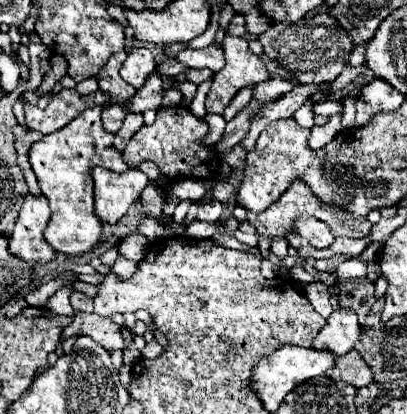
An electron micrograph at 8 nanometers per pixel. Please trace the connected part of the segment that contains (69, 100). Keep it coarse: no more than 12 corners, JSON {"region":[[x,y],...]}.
{"region":[[63,88],[43,111],[25,105],[25,125],[49,135],[109,97]]}

